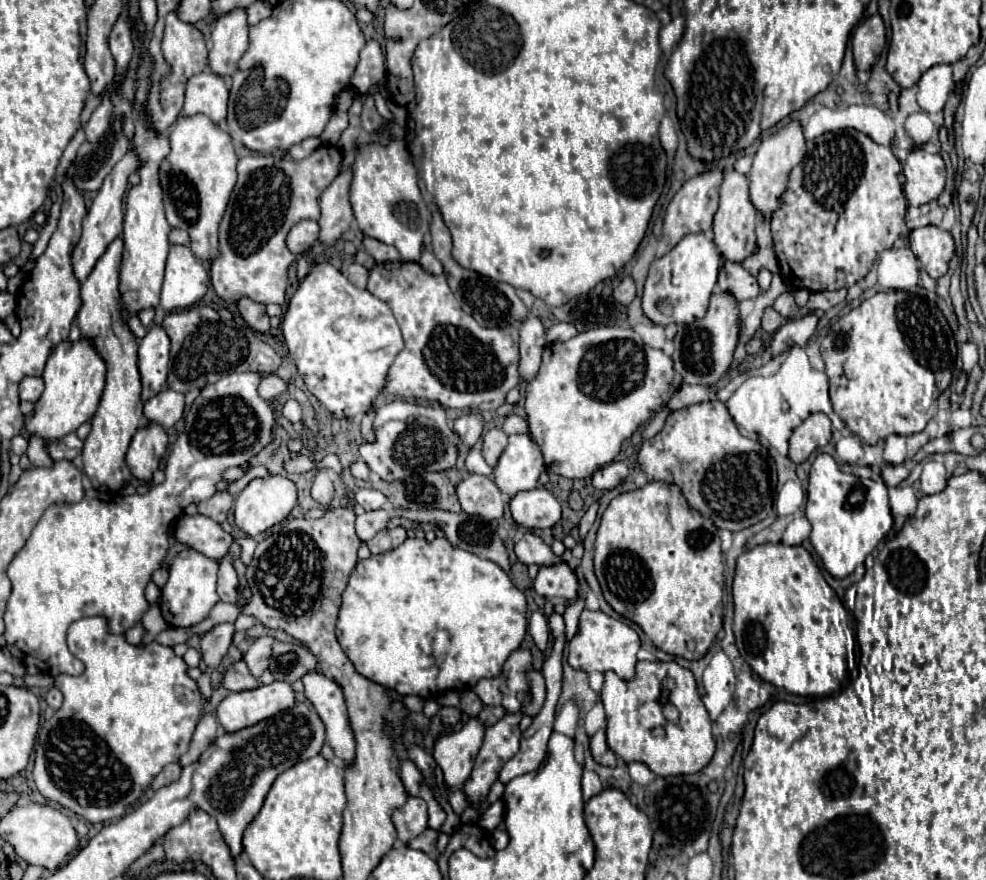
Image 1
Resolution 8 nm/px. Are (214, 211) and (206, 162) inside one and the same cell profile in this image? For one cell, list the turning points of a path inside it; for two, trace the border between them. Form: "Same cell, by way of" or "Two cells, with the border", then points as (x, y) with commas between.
Same cell, by way of (211, 193)

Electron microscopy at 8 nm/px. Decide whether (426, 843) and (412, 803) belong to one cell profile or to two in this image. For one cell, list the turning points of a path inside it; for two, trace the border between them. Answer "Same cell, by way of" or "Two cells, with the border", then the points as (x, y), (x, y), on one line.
Two cells, with the border (406, 844), (407, 842), (409, 842), (409, 840), (415, 838), (415, 836), (420, 836), (421, 832), (424, 832), (428, 827)

